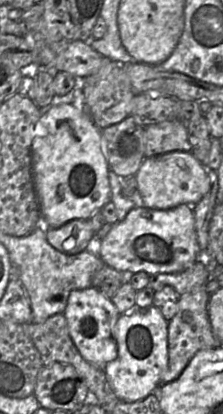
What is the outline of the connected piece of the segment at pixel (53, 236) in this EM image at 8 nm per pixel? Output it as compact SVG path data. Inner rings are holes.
M90 219L71 220L59 228L47 228L45 233L49 244L67 255L85 251L94 236L90 227Z

